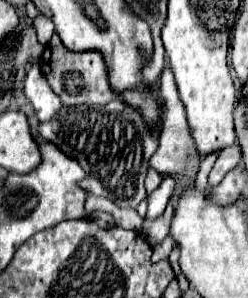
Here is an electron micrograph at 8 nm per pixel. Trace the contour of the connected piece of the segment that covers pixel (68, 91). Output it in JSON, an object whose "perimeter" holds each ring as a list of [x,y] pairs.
{"perimeter":[[[53,35],[51,43],[47,45],[43,59],[39,59],[41,71],[45,75],[45,79],[49,81],[51,89],[59,95],[63,105],[81,105],[81,103],[93,103],[93,105],[101,105],[101,103],[109,103],[109,99],[113,99],[113,91],[107,83],[107,71],[105,65],[101,63],[101,55],[97,53],[71,53],[65,51],[61,39],[57,39],[57,35]]]}

